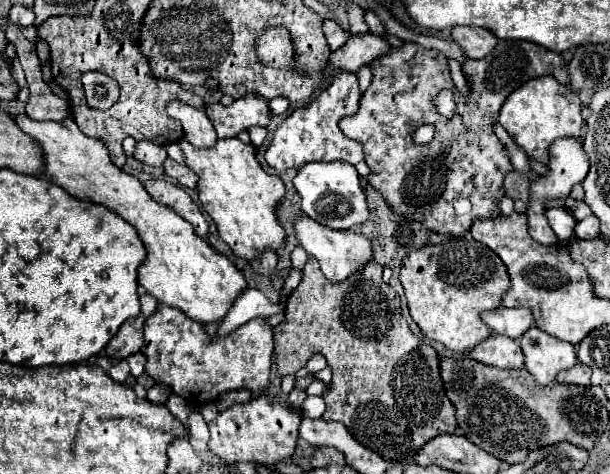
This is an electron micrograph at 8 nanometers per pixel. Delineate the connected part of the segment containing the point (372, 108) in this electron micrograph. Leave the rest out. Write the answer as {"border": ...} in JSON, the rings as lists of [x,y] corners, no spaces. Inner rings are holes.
{"border":[[[498,41],[498,45],[496,45],[486,57],[482,57],[482,59],[478,59],[478,61],[474,61],[474,59],[466,59],[466,61],[464,61],[464,65],[462,65],[462,75],[464,75],[464,79],[466,79],[466,83],[468,83],[468,89],[470,89],[468,95],[462,95],[462,93],[454,87],[454,81],[452,81],[452,77],[450,77],[450,67],[448,67],[446,57],[444,57],[440,51],[430,51],[430,49],[424,49],[424,47],[416,45],[416,43],[404,43],[402,47],[392,47],[388,55],[384,55],[384,57],[380,57],[380,59],[374,59],[370,65],[372,65],[372,71],[374,71],[374,79],[372,79],[370,87],[364,91],[364,95],[362,95],[362,99],[360,99],[360,109],[358,109],[358,113],[354,113],[354,115],[350,115],[350,117],[344,117],[338,125],[340,125],[340,129],[342,129],[342,133],[344,133],[346,137],[356,139],[356,141],[360,141],[360,143],[364,145],[364,159],[366,159],[368,167],[370,167],[368,181],[370,181],[370,185],[372,185],[378,193],[382,193],[382,199],[386,201],[386,205],[390,205],[390,209],[394,209],[396,215],[404,215],[404,217],[408,217],[408,219],[420,221],[420,223],[422,223],[426,229],[430,229],[430,231],[436,231],[436,233],[442,233],[442,235],[460,235],[460,237],[466,235],[466,233],[470,231],[470,227],[472,227],[472,223],[474,223],[476,219],[494,219],[494,217],[498,217],[498,215],[500,215],[498,203],[500,203],[500,199],[506,195],[502,181],[504,181],[506,173],[512,171],[512,163],[510,163],[510,159],[508,159],[508,153],[506,153],[504,145],[502,145],[500,139],[492,133],[492,131],[494,131],[492,125],[494,125],[496,119],[498,119],[498,111],[500,111],[504,99],[506,99],[512,91],[516,91],[520,85],[524,85],[526,81],[530,81],[530,79],[534,79],[534,77],[552,75],[554,69],[558,69],[558,67],[564,65],[562,57],[560,57],[558,53],[554,53],[554,51],[550,51],[550,49],[542,47],[542,45],[530,43],[530,41]],[[442,89],[450,89],[450,91],[454,93],[454,101],[456,101],[456,105],[458,105],[458,113],[454,113],[454,117],[450,117],[450,119],[444,119],[444,117],[434,109],[434,97],[436,97]],[[428,123],[430,123],[430,125],[436,125],[436,143],[416,145],[414,139],[412,139],[412,135],[416,133],[418,127],[428,125]]]}

